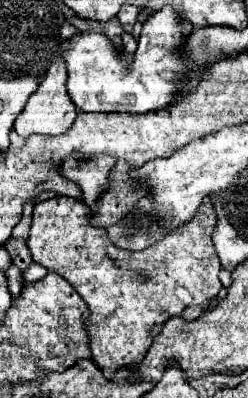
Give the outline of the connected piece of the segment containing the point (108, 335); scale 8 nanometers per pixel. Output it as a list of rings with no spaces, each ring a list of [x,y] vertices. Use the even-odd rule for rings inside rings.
[[[54,196],[50,200],[38,202],[32,212],[28,248],[32,252],[34,262],[66,278],[86,302],[90,318],[86,318],[84,324],[90,336],[92,362],[96,362],[102,374],[110,378],[118,368],[144,360],[148,348],[152,346],[152,338],[160,334],[160,326],[164,326],[170,316],[198,318],[204,312],[204,306],[212,302],[222,290],[222,282],[218,278],[222,266],[212,242],[212,230],[216,228],[216,212],[198,212],[192,220],[184,222],[184,226],[178,226],[176,230],[168,232],[160,242],[140,252],[130,252],[114,246],[106,230],[92,226],[88,222],[88,216],[88,206],[66,196]]]

